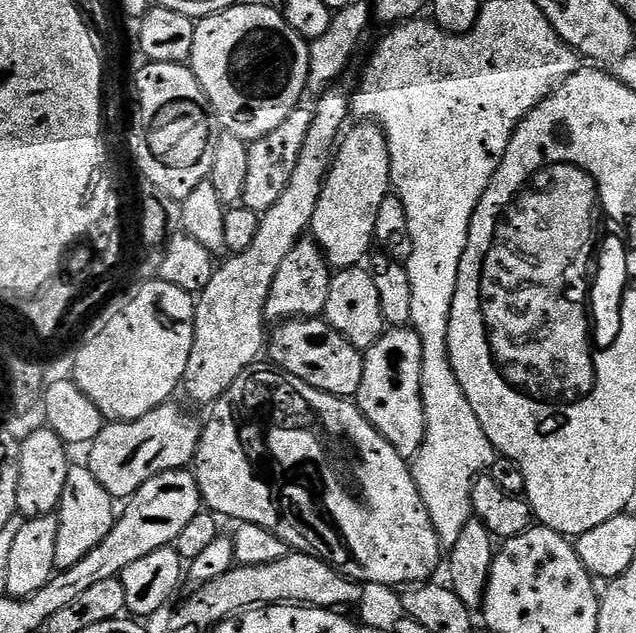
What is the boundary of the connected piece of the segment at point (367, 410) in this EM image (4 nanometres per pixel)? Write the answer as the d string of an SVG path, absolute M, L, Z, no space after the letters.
M411 326L392 328L385 331L380 341L363 353L364 369L362 370L362 386L354 397L361 412L376 429L383 434L386 442L398 450L398 454L405 458L415 458L424 444L424 407L420 393L420 379L422 378L422 338Z

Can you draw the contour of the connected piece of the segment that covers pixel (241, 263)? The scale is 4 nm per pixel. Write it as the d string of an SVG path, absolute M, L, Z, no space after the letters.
M333 86L317 100L320 101L316 108L311 109L310 130L306 134L298 166L294 166L294 174L290 176L286 190L282 190L278 202L274 202L270 210L260 213L254 242L250 242L246 250L231 253L227 257L229 260L213 271L210 286L198 294L194 346L190 350L190 362L186 362L186 374L182 381L183 391L188 391L189 398L196 404L215 404L217 398L226 394L226 390L234 386L236 379L247 368L259 361L256 359L260 352L262 356L265 351L264 307L270 286L274 286L274 274L278 274L278 266L282 266L286 254L290 254L296 243L305 239L312 227L324 179L332 167L338 141L349 123L350 96L347 91L344 93L340 86Z

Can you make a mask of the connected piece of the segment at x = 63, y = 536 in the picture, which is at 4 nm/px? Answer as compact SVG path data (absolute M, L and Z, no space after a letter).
M73 463L69 467L66 474L66 490L62 490L58 509L58 542L54 549L54 562L57 569L63 570L82 562L86 558L86 554L90 554L90 550L94 550L111 534L118 515L118 508L112 504L115 504L113 496L102 486L102 482L98 482L98 478L94 478L94 474L89 468L83 463Z

